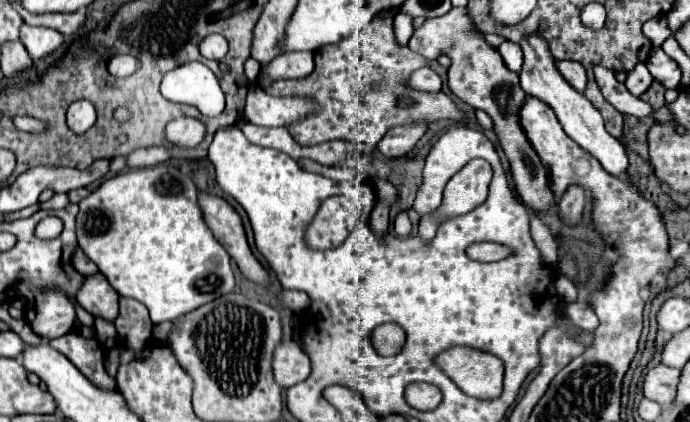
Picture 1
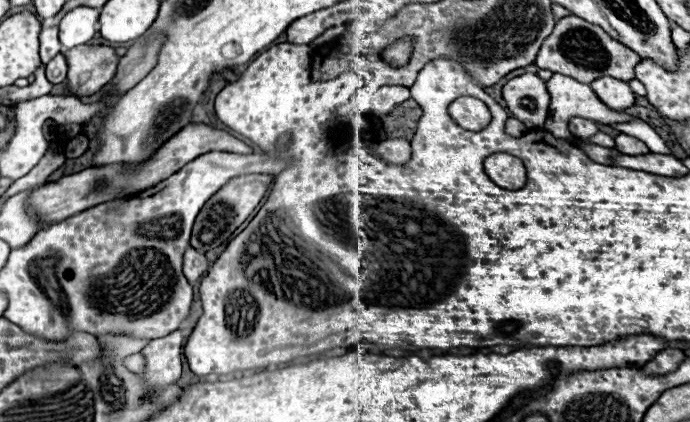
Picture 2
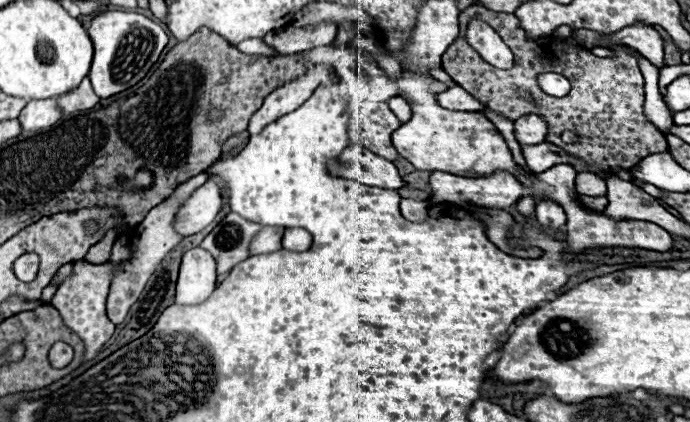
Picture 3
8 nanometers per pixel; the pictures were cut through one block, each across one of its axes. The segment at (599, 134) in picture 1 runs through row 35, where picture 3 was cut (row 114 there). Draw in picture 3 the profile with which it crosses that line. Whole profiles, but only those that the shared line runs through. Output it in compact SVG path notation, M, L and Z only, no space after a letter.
M528 114L514 122L514 136L520 146L536 146L544 142L548 134L548 126L544 124L540 114Z

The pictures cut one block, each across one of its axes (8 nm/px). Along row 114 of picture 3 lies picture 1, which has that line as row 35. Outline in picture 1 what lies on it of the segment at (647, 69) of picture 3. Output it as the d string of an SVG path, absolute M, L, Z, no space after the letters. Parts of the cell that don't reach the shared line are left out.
M658 16L658 18L652 18L644 24L644 36L648 36L652 40L654 46L662 46L662 42L672 36L672 30L668 28L668 18L666 16Z

